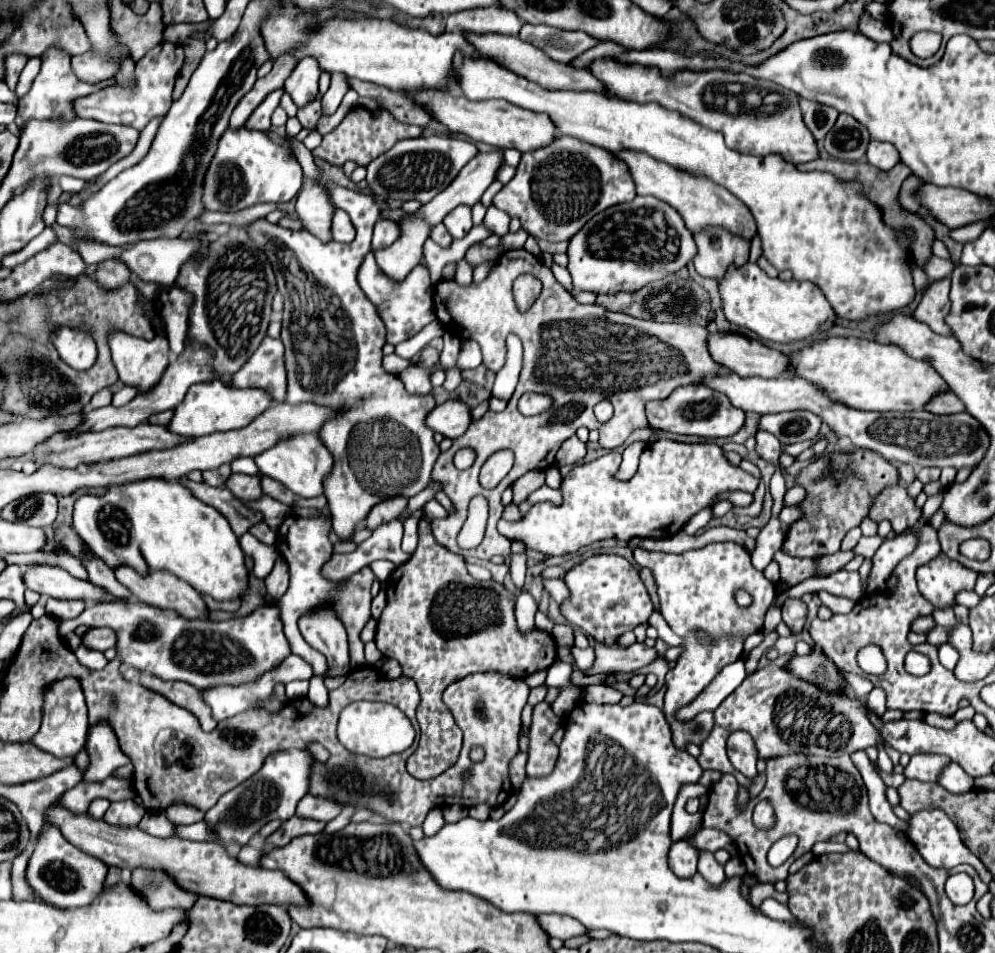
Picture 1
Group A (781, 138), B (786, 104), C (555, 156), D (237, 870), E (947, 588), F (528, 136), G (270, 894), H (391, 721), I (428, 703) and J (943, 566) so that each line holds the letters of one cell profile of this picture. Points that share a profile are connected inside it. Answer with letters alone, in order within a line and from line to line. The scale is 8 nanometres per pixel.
A B
C
D G
E J
F
H
I

